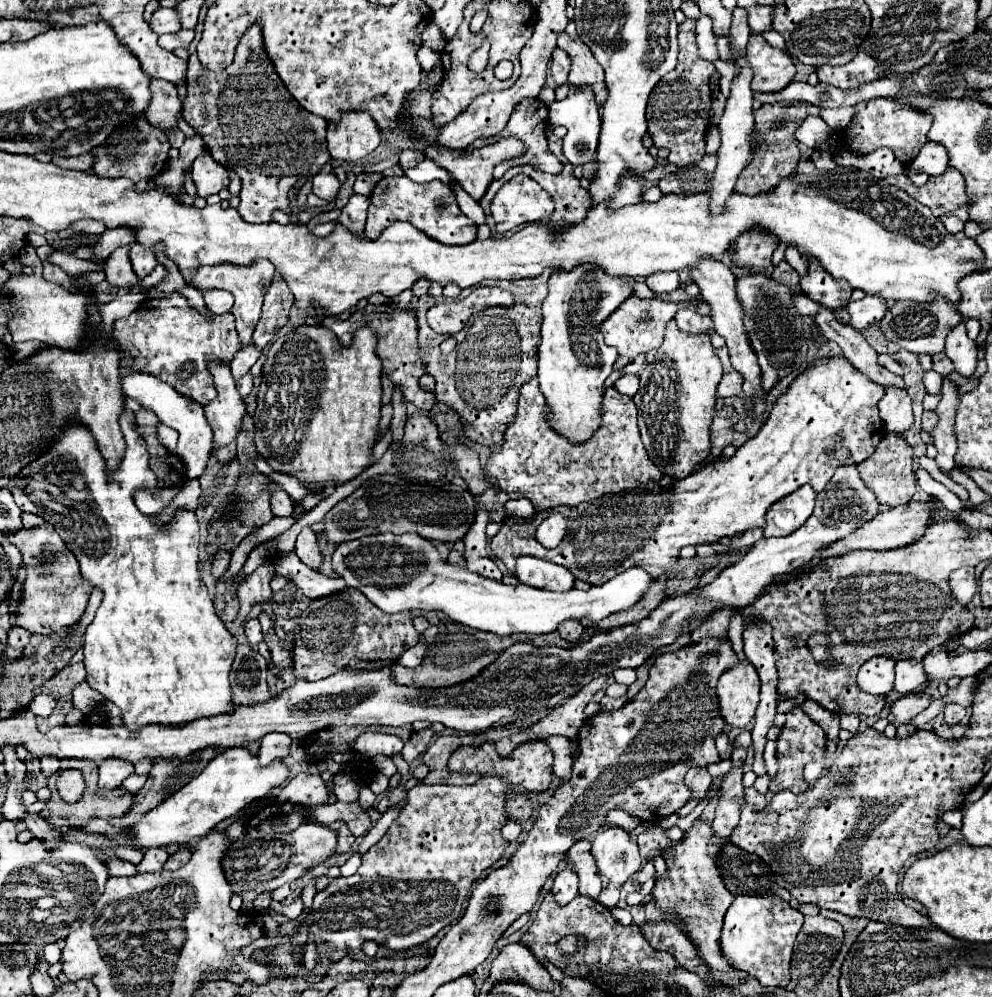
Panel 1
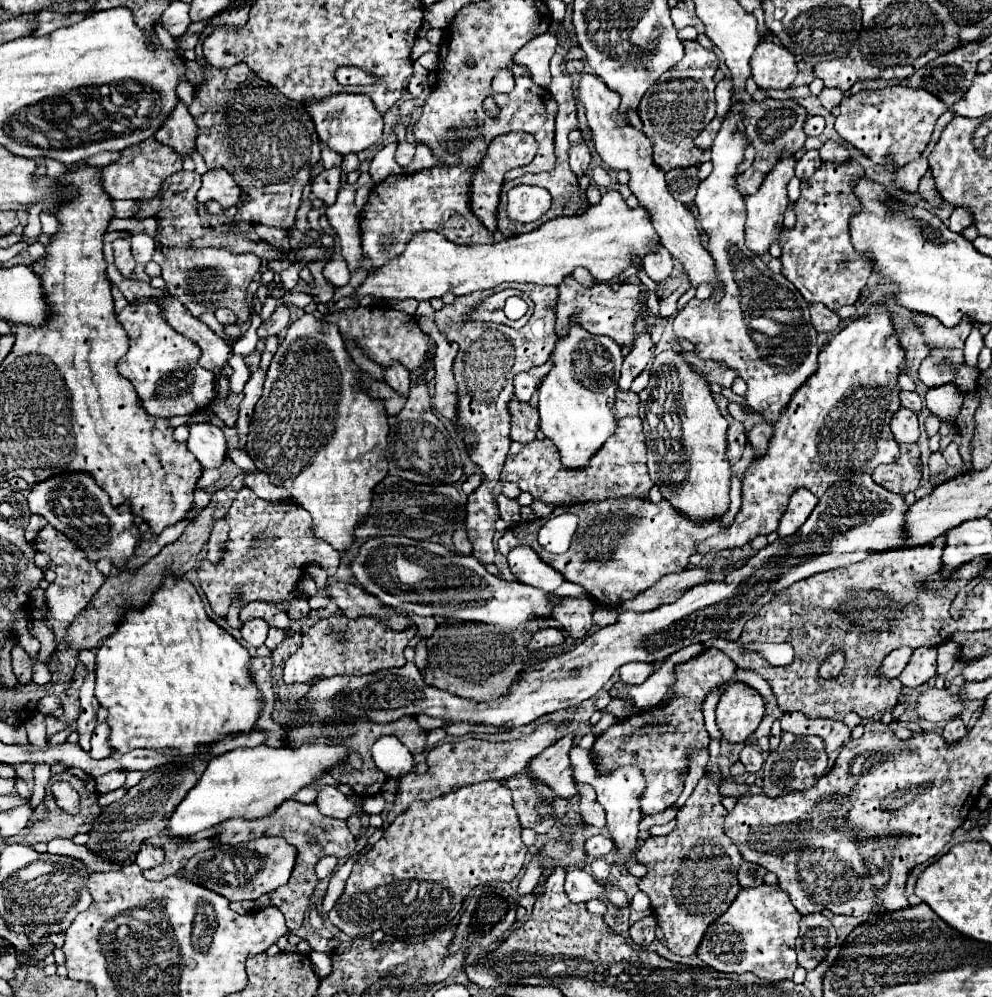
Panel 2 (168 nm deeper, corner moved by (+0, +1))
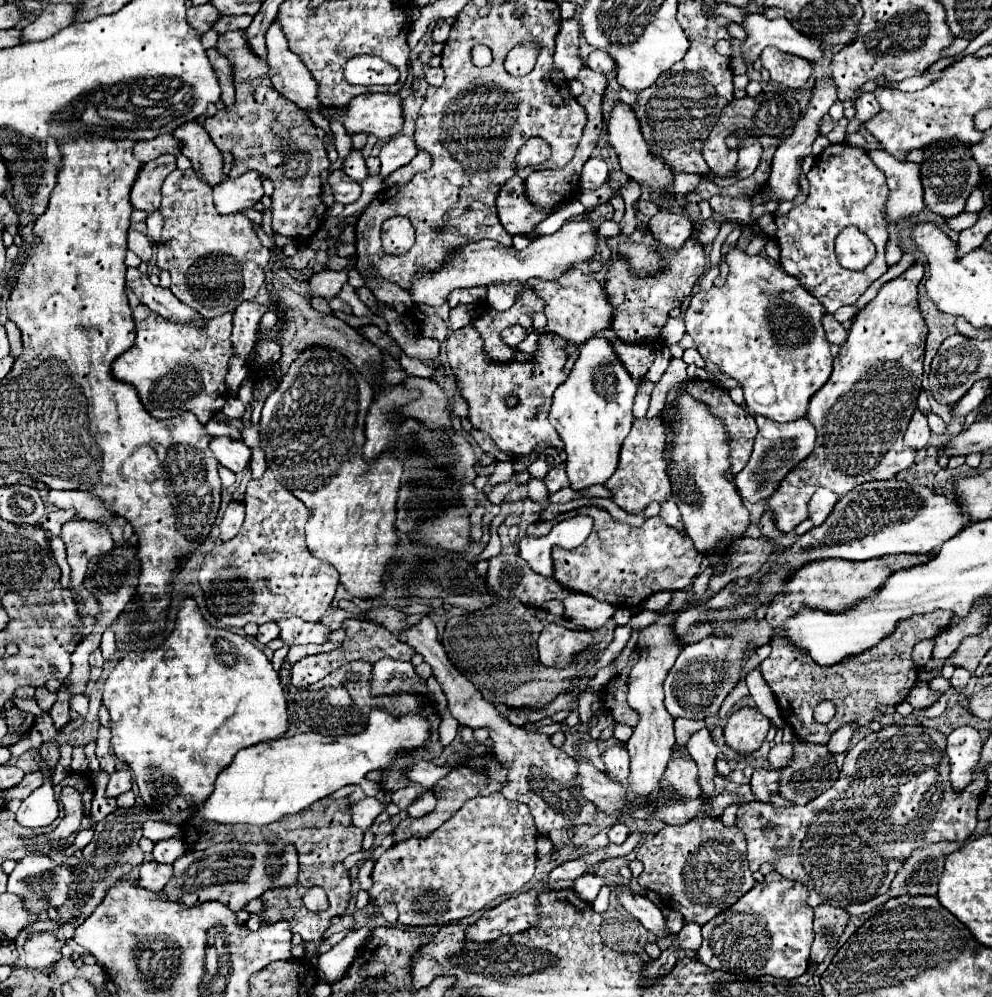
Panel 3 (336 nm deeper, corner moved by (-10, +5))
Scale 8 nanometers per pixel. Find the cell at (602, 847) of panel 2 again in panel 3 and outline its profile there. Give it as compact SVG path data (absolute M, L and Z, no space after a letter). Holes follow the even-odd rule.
M623 822L613 824L609 830L609 842L613 842L613 844L623 844L627 836L629 836L629 826Z

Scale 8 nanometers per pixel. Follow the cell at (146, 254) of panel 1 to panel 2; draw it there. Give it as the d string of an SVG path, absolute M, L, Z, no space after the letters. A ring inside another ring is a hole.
M133 234L131 236L131 252L137 264L147 264L155 252L155 240L147 234Z

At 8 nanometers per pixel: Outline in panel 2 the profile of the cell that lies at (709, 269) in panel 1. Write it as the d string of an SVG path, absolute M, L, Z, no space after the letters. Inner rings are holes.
M581 74L579 86L577 86L577 96L587 110L587 122L591 128L593 142L595 142L595 150L601 156L601 160L605 162L605 166L611 170L627 170L631 174L629 188L639 198L641 206L651 212L651 222L655 224L655 230L659 232L661 244L671 252L673 258L681 260L691 286L711 284L713 286L711 298L715 302L719 302L723 298L723 286L717 278L719 274L717 274L715 260L701 244L701 236L695 228L695 218L685 208L685 204L679 204L675 198L669 196L669 190L665 184L665 172L653 162L651 142L647 140L647 136L643 132L637 132L627 120L617 116L619 94L615 94L599 76Z

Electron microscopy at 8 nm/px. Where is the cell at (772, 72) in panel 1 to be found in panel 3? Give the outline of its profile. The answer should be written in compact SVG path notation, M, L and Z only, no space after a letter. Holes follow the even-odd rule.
M765 48L761 52L761 62L763 68L769 70L771 80L787 88L803 88L813 68L811 62L793 54L785 54L777 48Z

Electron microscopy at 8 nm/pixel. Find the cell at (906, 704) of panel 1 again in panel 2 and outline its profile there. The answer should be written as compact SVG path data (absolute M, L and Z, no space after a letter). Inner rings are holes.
M929 688L923 694L919 694L915 712L923 720L941 722L941 720L959 716L963 712L963 704L961 704L961 698L957 694L951 694L947 688L943 688L943 690Z

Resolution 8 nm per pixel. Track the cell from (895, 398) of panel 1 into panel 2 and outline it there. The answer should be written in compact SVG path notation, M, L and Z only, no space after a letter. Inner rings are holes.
M901 406L899 412L893 414L891 432L893 432L893 438L897 442L917 442L917 438L919 438L917 414L913 410Z

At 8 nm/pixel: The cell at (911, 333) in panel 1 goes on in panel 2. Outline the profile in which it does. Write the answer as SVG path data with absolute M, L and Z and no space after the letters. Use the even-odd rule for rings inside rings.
M915 312L911 316L911 320L921 328L921 334L925 338L925 344L927 344L929 350L935 350L935 348L947 348L947 350L949 348L963 348L963 342L973 328L971 320L967 320L967 318L953 328L947 328L939 320L935 320L927 314L919 314L919 312Z

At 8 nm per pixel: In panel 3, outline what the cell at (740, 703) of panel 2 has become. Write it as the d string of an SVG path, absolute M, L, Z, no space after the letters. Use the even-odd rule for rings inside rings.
M741 708L727 718L723 728L725 744L741 756L749 756L761 748L771 722L757 708Z

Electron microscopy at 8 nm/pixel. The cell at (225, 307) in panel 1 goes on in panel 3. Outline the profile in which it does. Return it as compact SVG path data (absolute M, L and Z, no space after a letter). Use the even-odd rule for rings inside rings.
M245 302L235 310L233 316L233 334L231 344L237 358L247 358L257 342L257 326L261 322L261 316L269 308L259 302Z

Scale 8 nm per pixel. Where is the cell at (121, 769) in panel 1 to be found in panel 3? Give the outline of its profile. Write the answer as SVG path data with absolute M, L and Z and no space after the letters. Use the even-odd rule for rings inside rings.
M119 770L119 772L113 772L111 778L109 778L109 784L105 788L105 796L109 798L117 798L119 794L131 790L133 784L131 784L131 772L129 770Z

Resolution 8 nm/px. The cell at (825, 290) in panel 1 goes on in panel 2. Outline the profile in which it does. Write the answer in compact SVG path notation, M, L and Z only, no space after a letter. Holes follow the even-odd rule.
M853 160L843 166L823 164L811 178L801 182L801 196L795 202L797 224L791 230L785 228L779 236L779 246L783 250L783 276L795 284L807 302L821 302L831 310L839 310L845 304L855 304L871 274L871 264L867 264L867 260L855 260L855 250L851 248L851 238L847 232L847 220L851 212L855 212L855 198L851 196L851 180L855 180L855 176L863 176L863 166Z

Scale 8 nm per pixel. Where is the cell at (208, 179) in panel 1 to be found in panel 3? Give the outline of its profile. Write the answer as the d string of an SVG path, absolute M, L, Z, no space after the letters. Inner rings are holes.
M247 172L239 178L227 178L217 188L213 188L213 200L217 212L229 214L237 210L253 208L263 198L261 176L257 172Z

